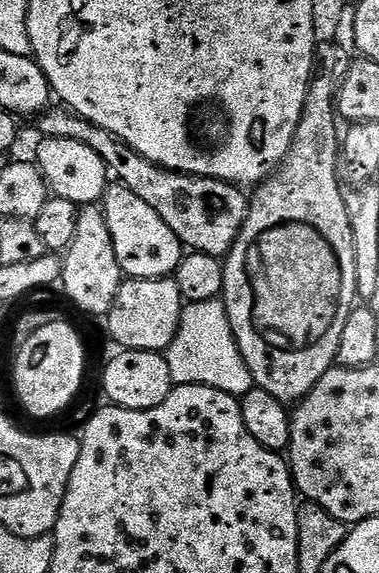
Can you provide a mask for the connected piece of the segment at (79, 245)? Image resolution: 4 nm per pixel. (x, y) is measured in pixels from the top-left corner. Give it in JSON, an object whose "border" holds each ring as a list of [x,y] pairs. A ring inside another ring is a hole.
{"border":[[[97,204],[84,205],[79,208],[78,222],[76,223],[76,239],[72,239],[69,249],[65,250],[61,258],[62,275],[60,278],[60,289],[66,292],[66,297],[82,313],[87,313],[90,317],[105,318],[110,312],[112,303],[116,299],[116,291],[120,291],[124,274],[120,263],[114,254],[112,247],[112,235],[108,235],[106,217]]]}

